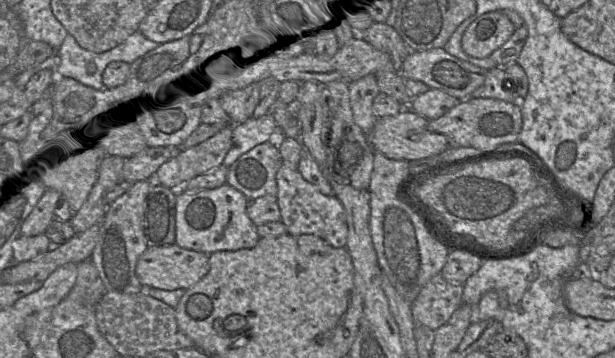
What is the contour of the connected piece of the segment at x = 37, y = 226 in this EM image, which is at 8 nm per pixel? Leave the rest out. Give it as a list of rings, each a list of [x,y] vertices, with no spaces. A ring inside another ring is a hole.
[[[44,191],[24,221],[20,229],[20,236],[33,237],[45,234],[48,226],[54,219],[53,211],[59,199],[58,194]]]

